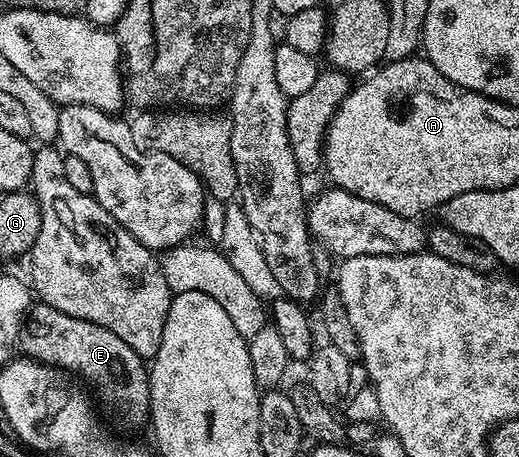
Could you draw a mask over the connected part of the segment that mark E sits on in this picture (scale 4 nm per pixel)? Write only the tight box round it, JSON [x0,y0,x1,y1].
[18,303,149,421]

